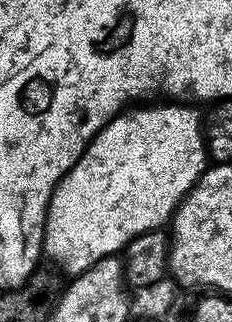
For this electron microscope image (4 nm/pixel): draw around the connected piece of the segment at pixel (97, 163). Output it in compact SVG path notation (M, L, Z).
M157 101L154 107L145 106L149 105L137 105L132 109L122 111L98 135L94 135L92 141L87 145L85 152L79 157L79 161L75 161L75 165L59 180L57 188L53 191L53 196L47 209L47 217L45 218L43 255L46 260L50 259L54 263L50 263L54 268L60 269L66 276L82 275L84 271L91 269L91 265L95 265L95 261L103 261L109 255L117 255L124 252L127 244L135 237L139 237L139 233L147 233L148 231L164 228L172 220L173 212L184 201L189 190L199 182L202 173L206 169L207 152L205 149L203 115L200 115L197 111L192 111L189 105L181 101Z

